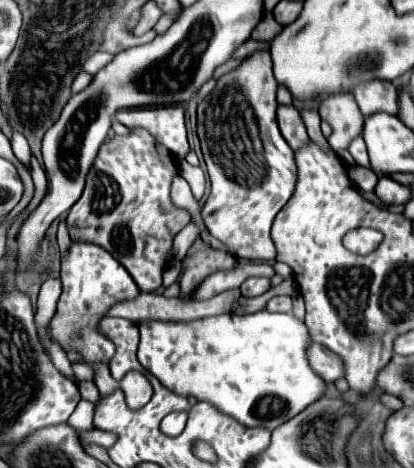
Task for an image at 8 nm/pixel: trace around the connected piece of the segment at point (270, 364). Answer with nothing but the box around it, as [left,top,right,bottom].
[138,309,326,427]

